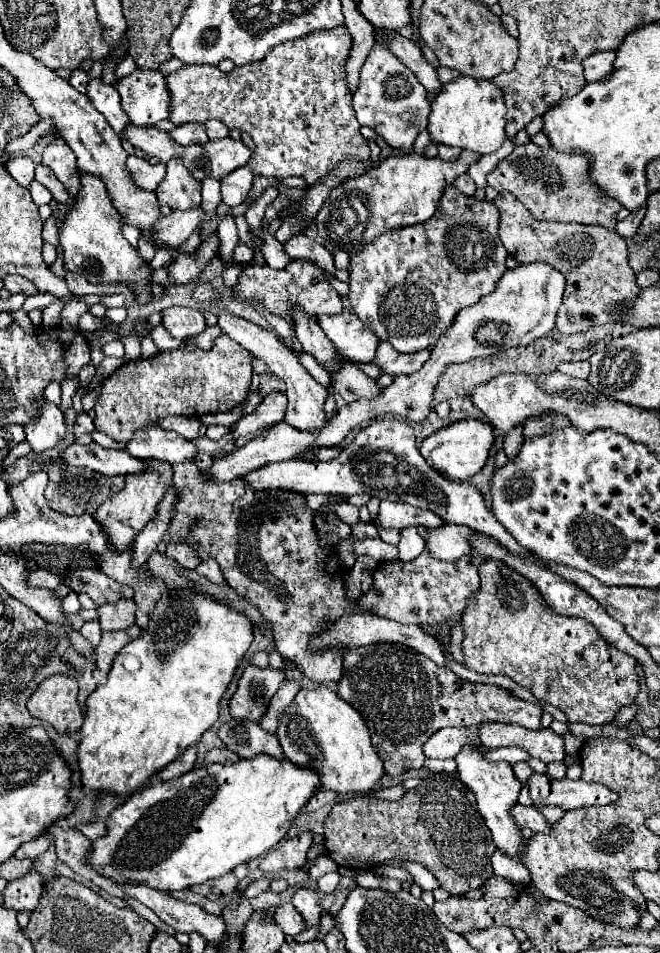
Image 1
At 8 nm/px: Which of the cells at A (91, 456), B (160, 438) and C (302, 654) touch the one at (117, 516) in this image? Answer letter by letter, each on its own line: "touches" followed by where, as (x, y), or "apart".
A: touches (140, 472)
B: touches (160, 460)
C: touches (172, 474)

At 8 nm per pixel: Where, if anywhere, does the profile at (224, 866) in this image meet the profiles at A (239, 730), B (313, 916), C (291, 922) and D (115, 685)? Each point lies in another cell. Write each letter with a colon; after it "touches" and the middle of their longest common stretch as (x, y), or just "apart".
A: touches (263, 754)
B: apart
C: apart
D: touches (139, 789)

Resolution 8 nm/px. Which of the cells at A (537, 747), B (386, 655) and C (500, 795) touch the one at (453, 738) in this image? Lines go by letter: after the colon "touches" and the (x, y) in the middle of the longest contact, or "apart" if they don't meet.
A: touches (479, 737)
B: touches (442, 728)
C: touches (467, 746)

